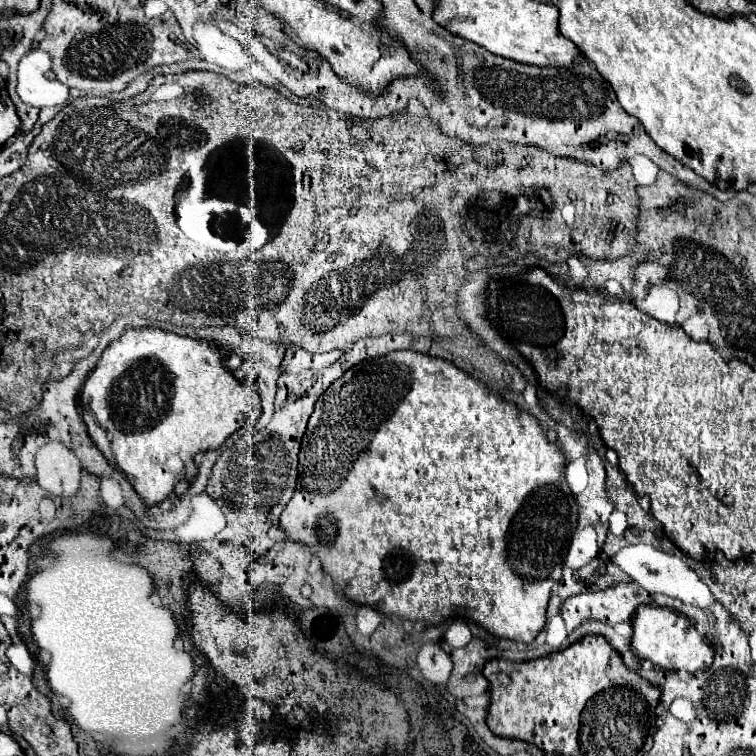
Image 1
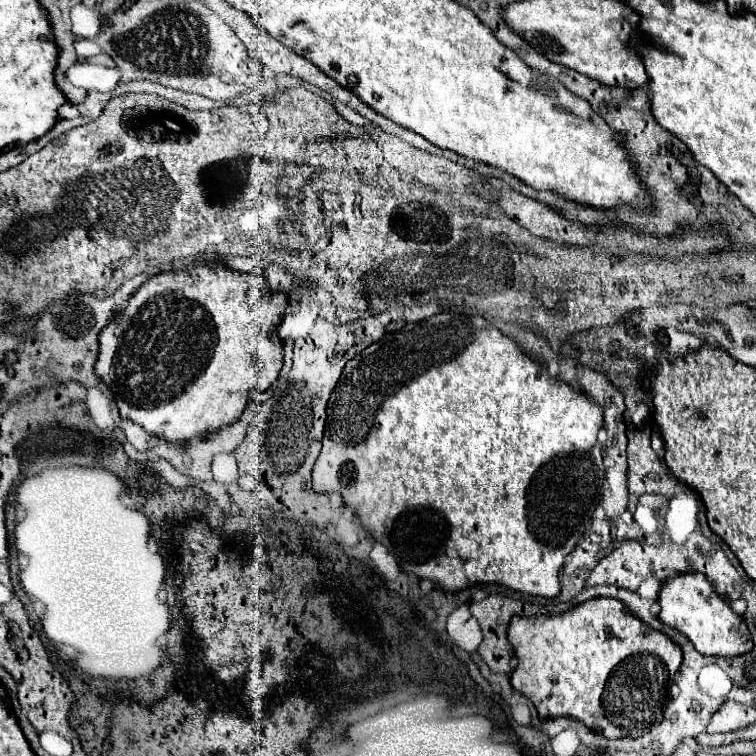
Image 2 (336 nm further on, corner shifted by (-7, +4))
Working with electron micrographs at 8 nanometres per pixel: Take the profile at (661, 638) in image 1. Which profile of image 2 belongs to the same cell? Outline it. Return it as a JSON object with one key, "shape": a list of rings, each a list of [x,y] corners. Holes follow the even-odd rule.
{"shape":[[[680,574],[672,580],[666,580],[662,584],[660,596],[660,614],[658,618],[662,624],[682,632],[700,654],[706,656],[722,656],[722,658],[734,658],[740,654],[748,654],[752,650],[752,638],[742,618],[736,616],[730,608],[730,604],[716,594],[712,584],[706,580],[704,574]]]}

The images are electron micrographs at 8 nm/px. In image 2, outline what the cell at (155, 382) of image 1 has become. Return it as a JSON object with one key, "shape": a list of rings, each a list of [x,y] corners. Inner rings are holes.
{"shape":[[[198,264],[190,272],[166,272],[152,276],[130,298],[124,314],[118,314],[100,332],[100,356],[96,376],[114,394],[120,416],[136,422],[148,434],[172,444],[206,438],[234,424],[248,406],[250,394],[268,390],[282,368],[282,342],[274,336],[286,296],[272,292],[262,272],[240,274],[222,266]]]}

